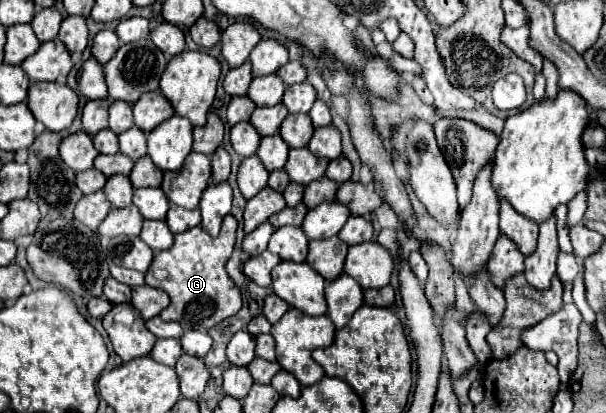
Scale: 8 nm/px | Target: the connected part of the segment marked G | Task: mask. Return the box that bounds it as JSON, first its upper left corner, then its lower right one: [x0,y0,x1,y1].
[145,215,241,329]

